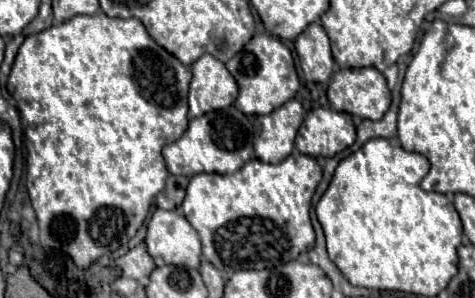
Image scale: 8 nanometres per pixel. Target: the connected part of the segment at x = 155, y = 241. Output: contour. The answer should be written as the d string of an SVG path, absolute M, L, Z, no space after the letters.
M157 210L149 220L145 244L149 254L161 258L165 264L199 268L199 234L187 224L187 218L181 212Z

